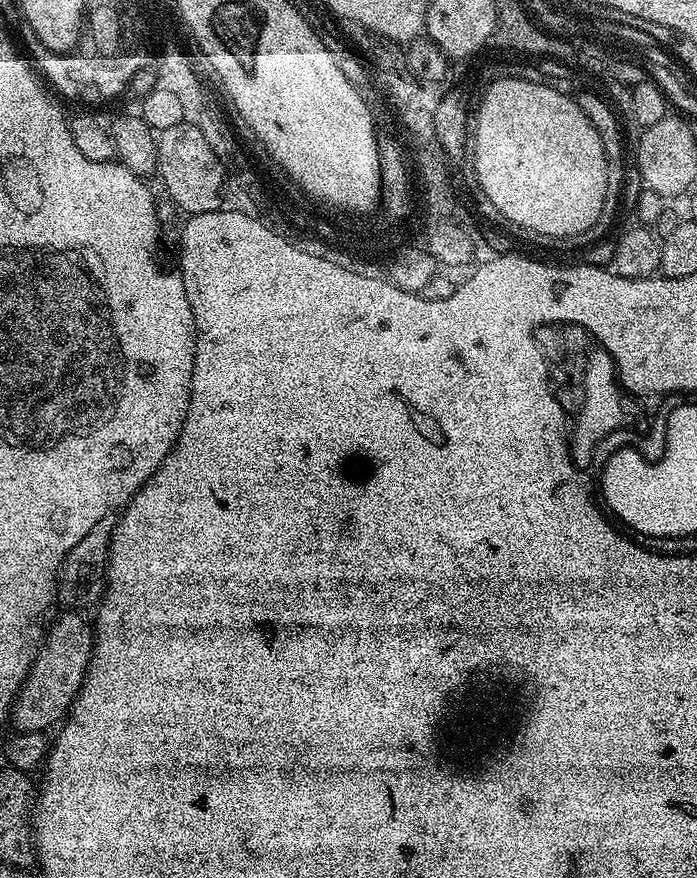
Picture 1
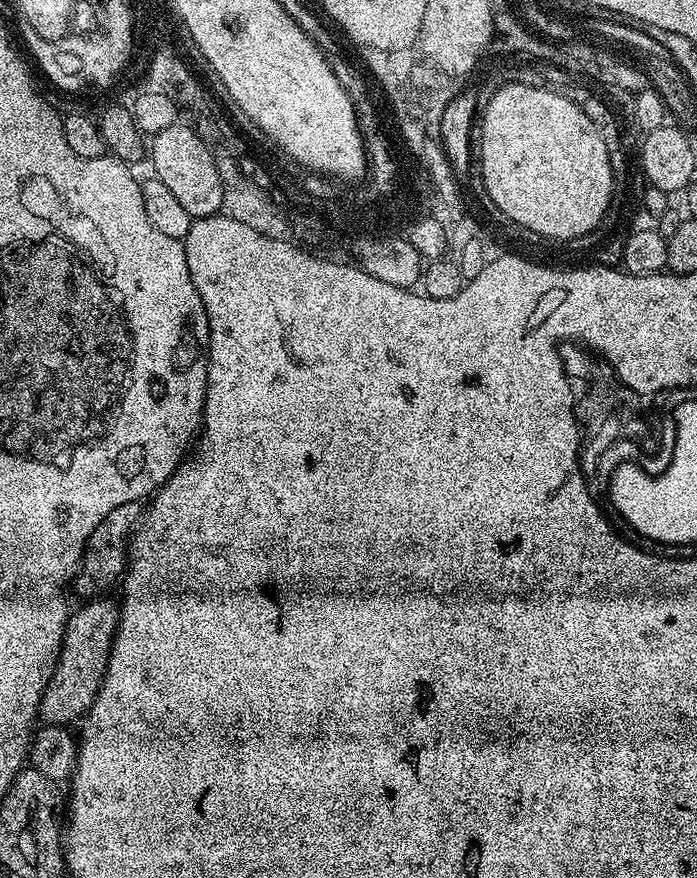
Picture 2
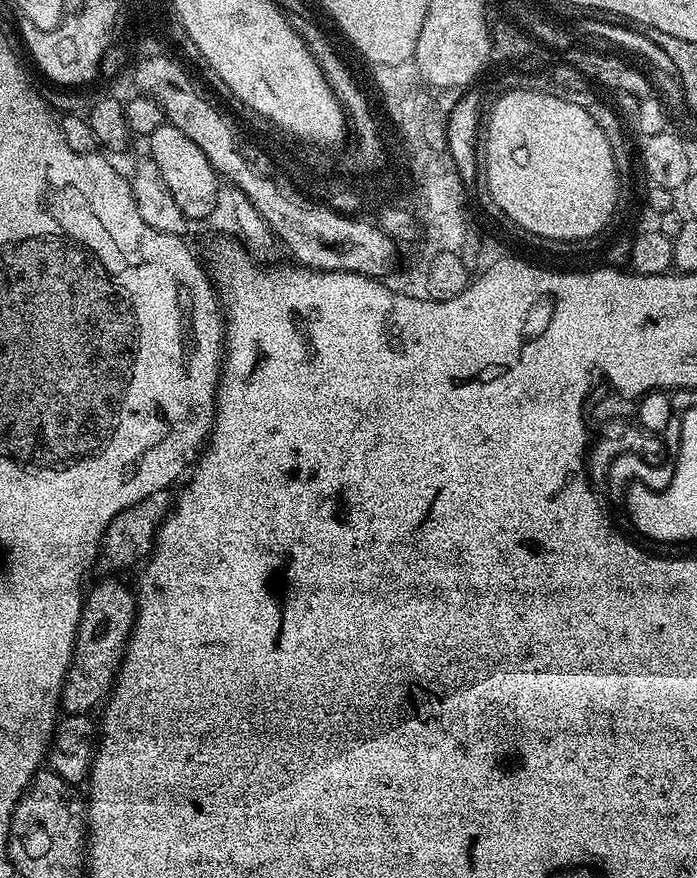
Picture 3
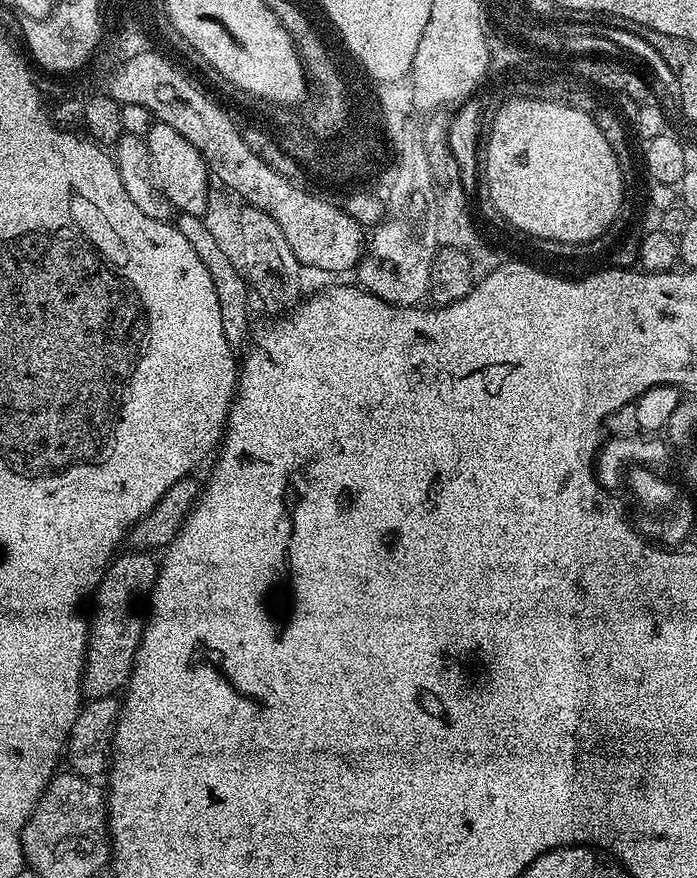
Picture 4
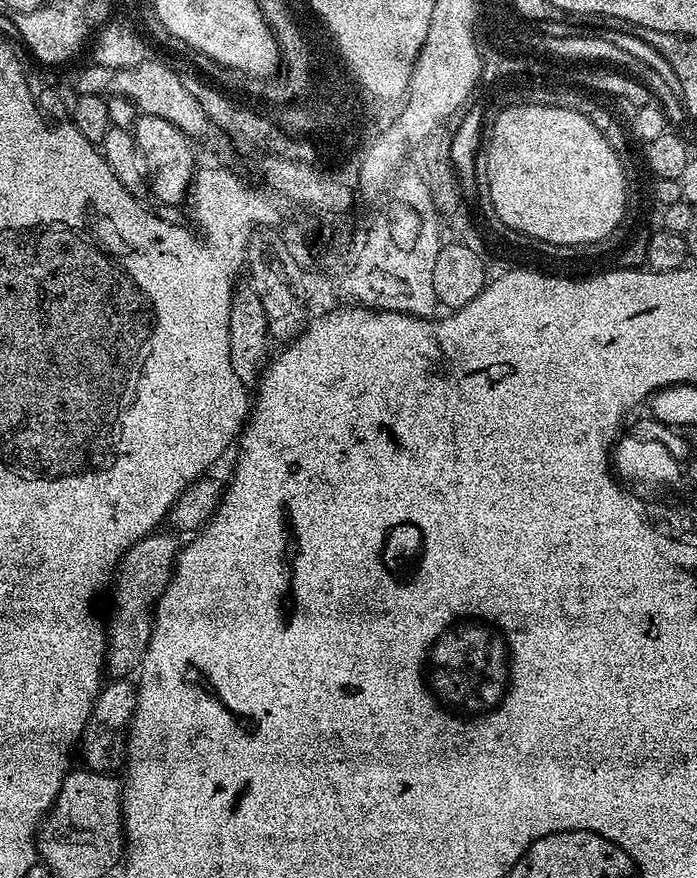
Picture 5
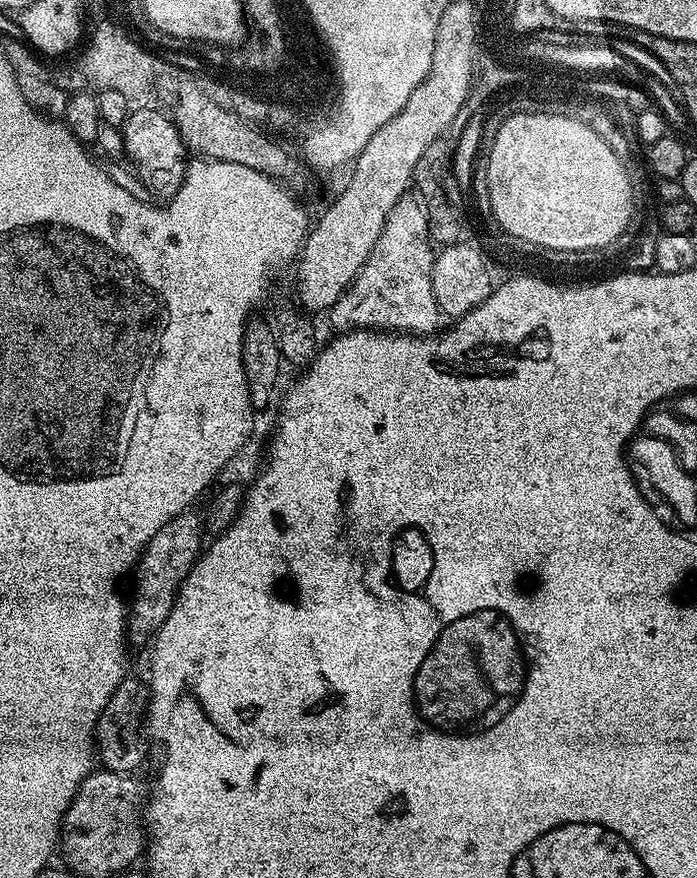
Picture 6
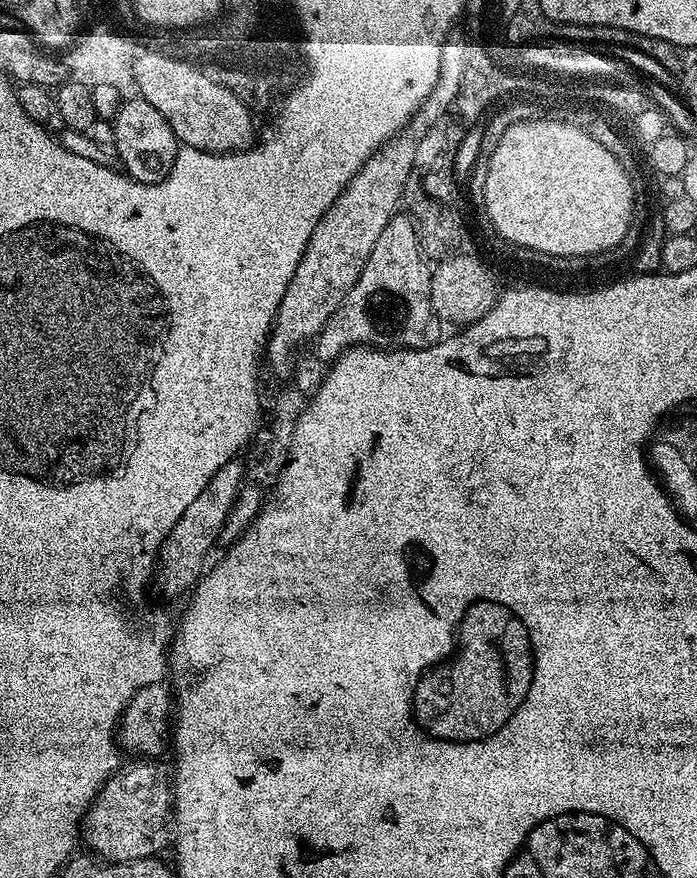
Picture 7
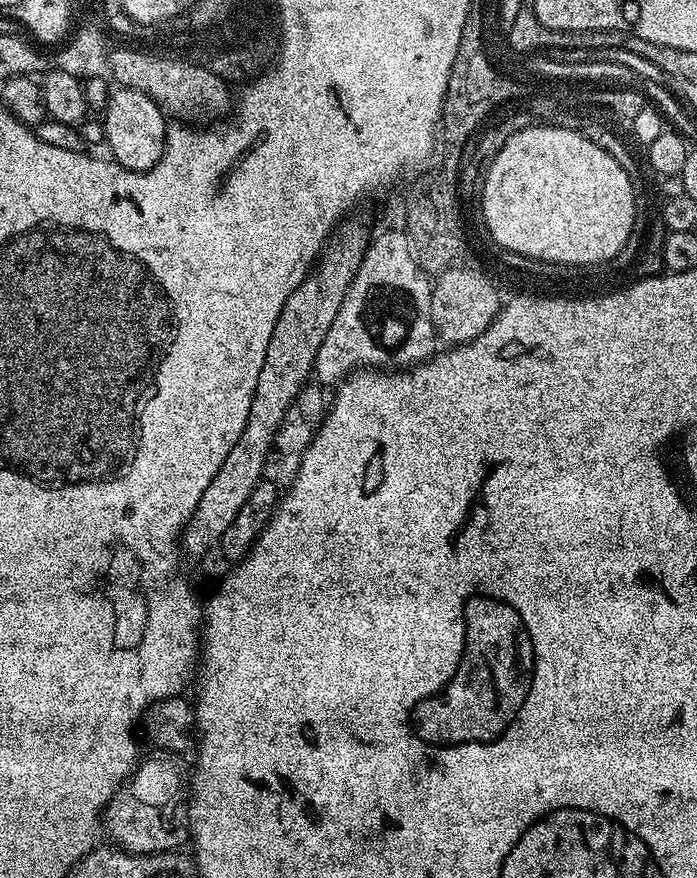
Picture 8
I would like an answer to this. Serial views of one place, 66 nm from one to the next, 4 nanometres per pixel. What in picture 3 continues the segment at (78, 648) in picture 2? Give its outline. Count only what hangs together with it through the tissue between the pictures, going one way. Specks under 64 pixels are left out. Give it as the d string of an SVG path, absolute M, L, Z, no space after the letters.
M104 578L87 593L88 612L84 612L84 624L80 624L80 652L76 652L76 668L72 668L72 680L68 680L68 708L84 708L108 688L112 672L116 672L116 660L120 660L120 644L124 644L124 632L128 632L128 620L132 620L133 589L120 578Z

